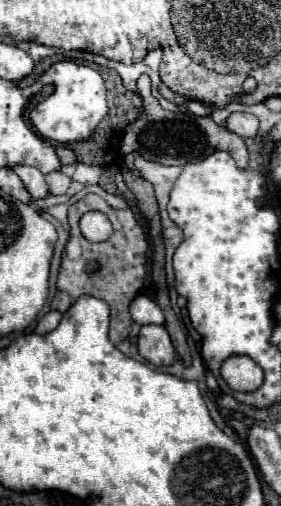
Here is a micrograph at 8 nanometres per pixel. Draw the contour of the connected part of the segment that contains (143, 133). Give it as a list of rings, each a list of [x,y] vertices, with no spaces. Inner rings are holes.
[[[140,77],[138,79],[138,93],[144,99],[144,113],[138,117],[138,121],[130,123],[126,127],[120,151],[122,155],[126,153],[138,153],[144,159],[150,159],[154,163],[166,163],[166,165],[186,165],[186,163],[194,163],[204,159],[206,155],[210,155],[214,149],[226,151],[230,153],[238,167],[244,169],[248,167],[248,149],[242,137],[234,135],[232,131],[228,131],[226,127],[220,127],[214,123],[212,117],[196,117],[188,111],[184,113],[172,113],[166,111],[150,93],[150,83],[148,77]]]

